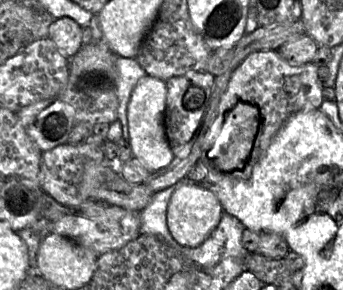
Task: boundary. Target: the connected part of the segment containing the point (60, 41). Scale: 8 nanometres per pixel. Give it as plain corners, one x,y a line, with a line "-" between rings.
69,17
54,19
49,27
48,38
67,58
74,56
83,46
81,26

